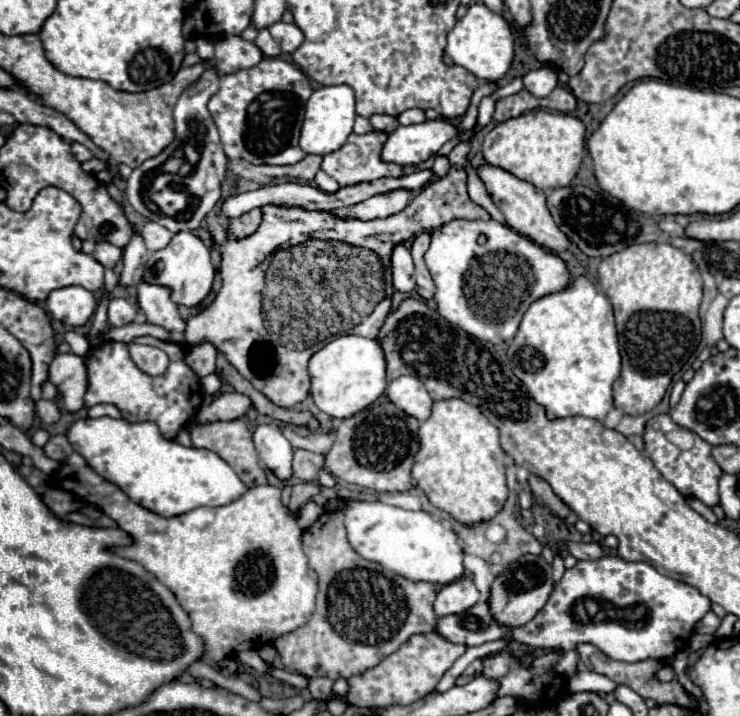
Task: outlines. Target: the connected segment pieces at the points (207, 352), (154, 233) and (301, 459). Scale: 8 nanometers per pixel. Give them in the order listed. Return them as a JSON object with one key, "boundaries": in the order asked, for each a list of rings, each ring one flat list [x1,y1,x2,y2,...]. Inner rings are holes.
{"boundaries":[[[204,341,200,345,188,345,186,347,186,365,198,375,210,375,214,373,214,363,216,363,216,349,212,343]],[[148,221,142,229,142,237,144,237,148,251,158,251,158,249,164,249,170,243,172,231,166,231,166,227,162,227,154,221]],[[304,449,294,451,294,459,292,459,294,477,298,477,302,481,316,481,318,469,322,469,322,467,324,467,324,455,304,451]]]}

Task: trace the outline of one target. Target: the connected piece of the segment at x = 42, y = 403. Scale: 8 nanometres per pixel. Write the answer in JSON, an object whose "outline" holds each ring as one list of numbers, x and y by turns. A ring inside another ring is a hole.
{"outline":[[40,399,40,401,36,403,36,413,38,413,38,417,40,417,44,423,48,423,48,425,56,423,61,417,60,409,56,407,56,403,54,403,54,401,48,401,48,399]]}

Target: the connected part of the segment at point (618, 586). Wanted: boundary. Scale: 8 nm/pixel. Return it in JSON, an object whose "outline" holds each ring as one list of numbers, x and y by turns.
{"outline":[[606,555,594,561,578,561,572,569,566,569,548,603,522,627,500,625,484,601,462,615,438,619,436,631,444,639,466,647,496,639,514,639,534,649,560,647,570,651,580,643,592,643,612,659,636,663,674,655,680,643,690,639,694,625,710,611,710,605,710,599,698,589,660,575,650,563,630,563,618,555]]}

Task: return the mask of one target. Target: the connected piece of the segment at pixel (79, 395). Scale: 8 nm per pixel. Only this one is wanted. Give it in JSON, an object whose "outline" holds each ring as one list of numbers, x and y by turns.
{"outline":[[74,353,56,355,50,363,48,381,58,387,64,397,64,407,68,411,78,411,84,407,84,393,86,393,86,359]]}

